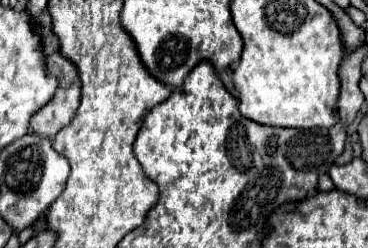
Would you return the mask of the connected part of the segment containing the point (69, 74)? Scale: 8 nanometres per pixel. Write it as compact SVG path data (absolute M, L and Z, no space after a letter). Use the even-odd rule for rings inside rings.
M60 53L46 57L48 65L58 65L58 79L60 87L48 107L42 107L40 113L36 113L36 119L32 119L32 131L42 137L54 137L62 127L66 127L78 105L80 105L80 77L76 65L62 57Z

